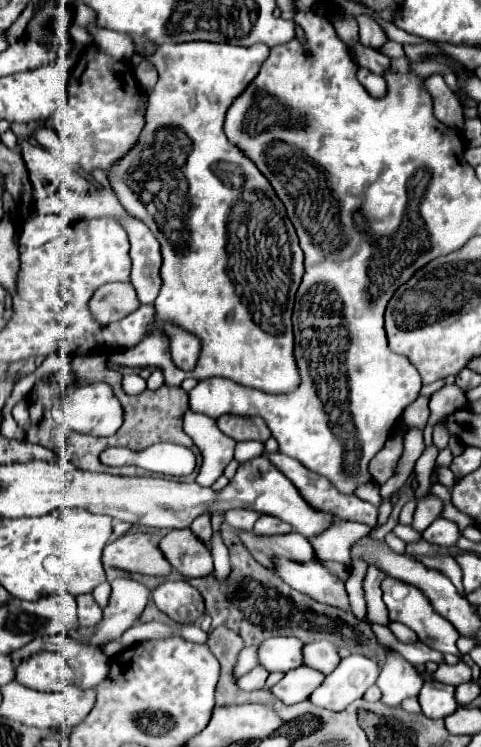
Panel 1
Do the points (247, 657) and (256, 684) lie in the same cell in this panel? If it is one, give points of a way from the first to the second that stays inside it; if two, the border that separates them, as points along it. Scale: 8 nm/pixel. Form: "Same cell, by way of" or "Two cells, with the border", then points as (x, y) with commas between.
Two cells, with the border (237, 679), (244, 676), (244, 674), (248, 674), (250, 670), (253, 670), (254, 668), (256, 668), (256, 666), (260, 665)

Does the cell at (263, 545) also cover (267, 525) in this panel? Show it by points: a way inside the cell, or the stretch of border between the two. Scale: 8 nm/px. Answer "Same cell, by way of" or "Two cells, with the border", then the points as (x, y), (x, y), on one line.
Two cells, with the border (251, 531), (251, 533), (257, 534), (258, 536), (284, 535), (288, 532), (293, 531)

